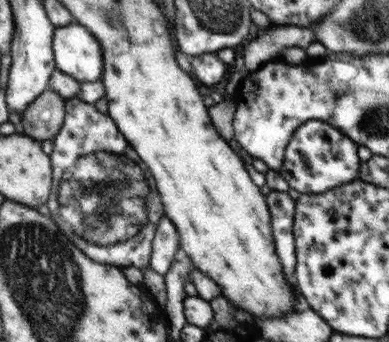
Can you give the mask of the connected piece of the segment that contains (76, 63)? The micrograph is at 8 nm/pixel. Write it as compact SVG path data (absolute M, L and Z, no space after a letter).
M77 22L56 27L52 38L56 68L83 82L102 78L104 60L102 46L93 33Z

